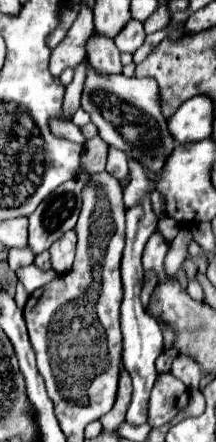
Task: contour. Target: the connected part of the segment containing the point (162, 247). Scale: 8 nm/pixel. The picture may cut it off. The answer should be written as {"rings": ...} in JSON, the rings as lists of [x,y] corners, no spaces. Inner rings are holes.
{"rings":[[[160,233],[150,235],[146,247],[144,247],[144,257],[142,257],[142,265],[144,270],[153,270],[157,273],[158,281],[164,283],[166,281],[166,272],[164,269],[164,257],[168,251],[168,243],[164,241],[164,237]]]}

